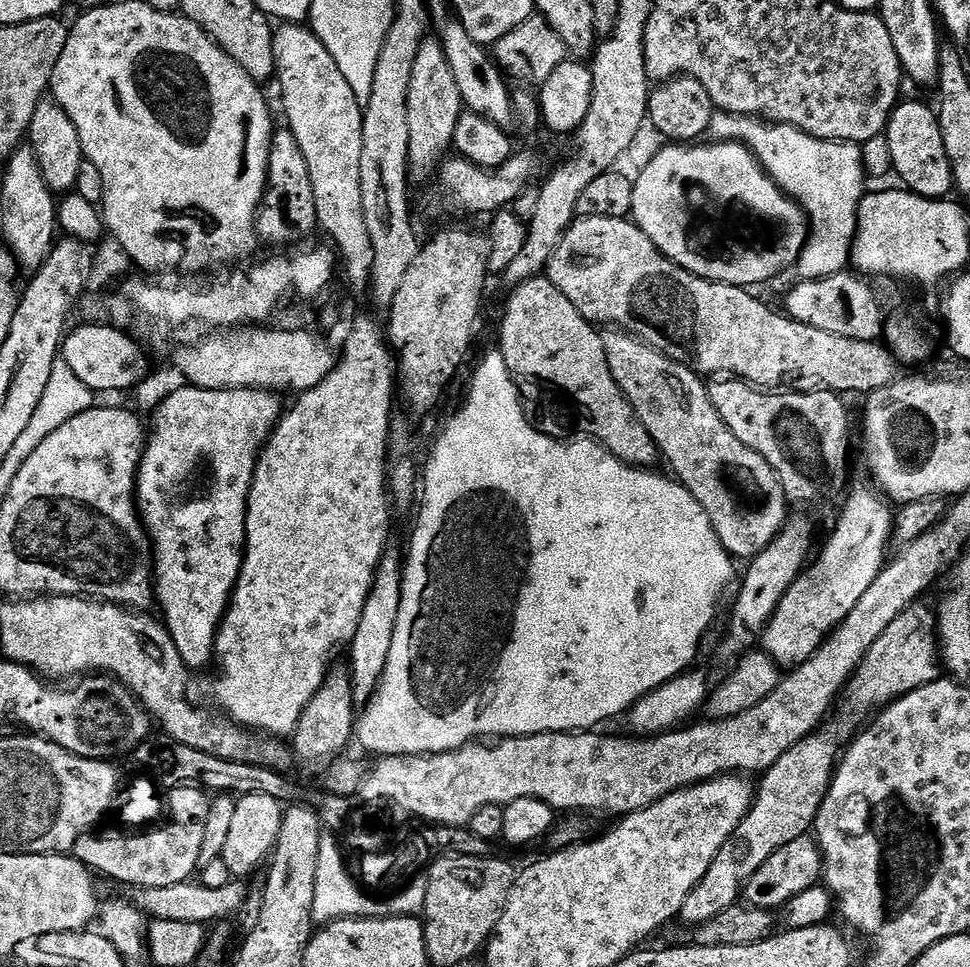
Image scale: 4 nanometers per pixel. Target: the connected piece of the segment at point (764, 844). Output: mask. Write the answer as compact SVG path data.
M924 602L914 603L905 612L898 614L898 618L894 618L894 622L890 622L890 626L886 626L886 630L882 630L878 642L874 642L874 646L870 646L870 650L864 655L862 662L853 672L851 680L848 681L834 715L825 719L824 723L802 742L798 742L793 748L786 750L786 754L782 754L782 758L778 758L778 762L774 762L774 766L770 766L768 771L759 777L760 784L758 780L758 787L755 789L750 810L742 818L738 830L734 830L734 834L730 834L730 838L726 838L726 846L722 846L722 850L718 850L718 858L714 858L714 862L710 862L710 870L706 870L702 882L698 882L698 886L694 886L694 890L690 894L686 894L686 902L682 902L679 919L692 924L691 926L699 926L718 918L718 914L722 914L722 910L737 907L746 882L750 878L754 878L758 866L762 866L762 862L766 862L766 858L770 858L770 854L782 850L782 846L787 846L789 842L794 842L794 838L802 838L813 831L818 810L832 785L832 775L836 772L837 763L846 745L861 731L865 721L877 710L887 708L889 704L902 699L906 694L941 679L941 676L942 648L938 643L937 613L935 616L924 605Z

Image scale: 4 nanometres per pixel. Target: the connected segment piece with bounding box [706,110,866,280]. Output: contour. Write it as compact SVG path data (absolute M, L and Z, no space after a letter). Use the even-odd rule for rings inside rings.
M717 111L706 129L715 143L744 143L759 158L765 172L808 216L809 235L796 263L803 280L836 276L851 259L857 214L866 194L863 149L843 141L814 139L788 124L774 124L757 117Z

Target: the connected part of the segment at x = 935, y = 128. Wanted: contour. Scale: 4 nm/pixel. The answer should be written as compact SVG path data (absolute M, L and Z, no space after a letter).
M906 100L897 103L888 119L886 137L888 136L888 156L892 159L892 168L900 175L899 183L907 191L928 200L945 199L949 195L948 191L953 191L954 185L950 159L946 156L942 142L939 118L932 108L928 109L916 100Z

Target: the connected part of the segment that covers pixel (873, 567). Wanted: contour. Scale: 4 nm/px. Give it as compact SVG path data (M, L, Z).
M864 484L851 485L847 493L848 501L844 504L844 513L840 516L840 522L836 526L832 537L825 544L820 552L820 557L816 561L813 559L808 567L800 573L800 577L786 590L782 602L776 607L775 614L770 618L770 622L764 627L762 637L762 648L774 658L774 662L779 664L781 669L791 670L802 666L820 648L820 645L836 631L841 622L858 606L858 601L862 599L862 594L870 590L874 583L874 578L878 578L880 571L884 569L886 555L884 551L889 551L892 538L892 521L894 519L894 508L891 503L875 487L867 488Z

